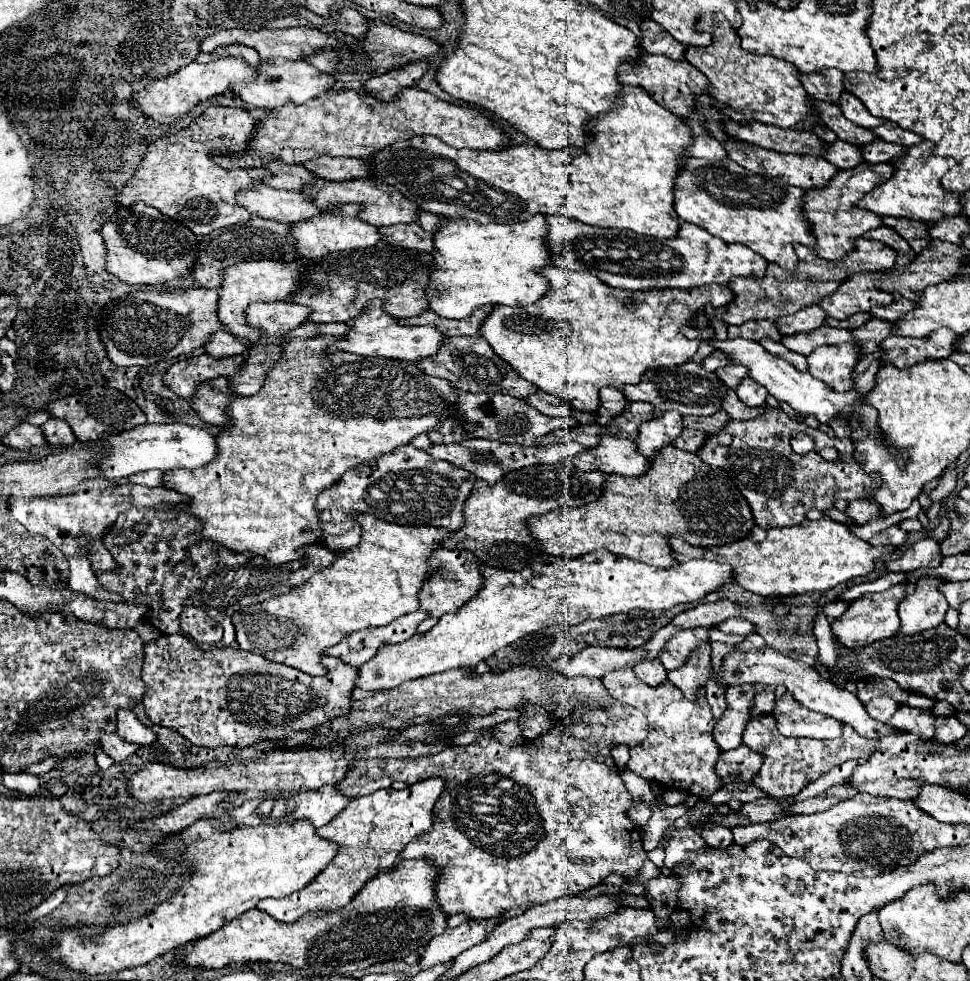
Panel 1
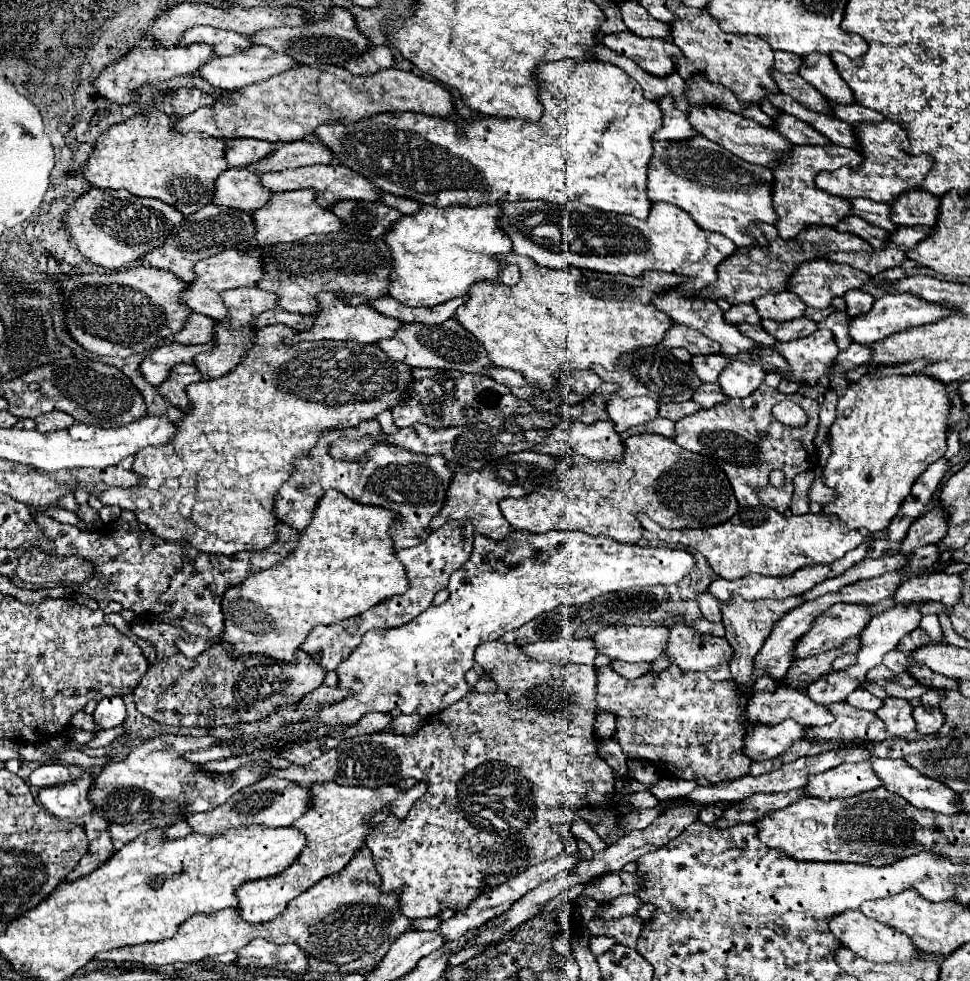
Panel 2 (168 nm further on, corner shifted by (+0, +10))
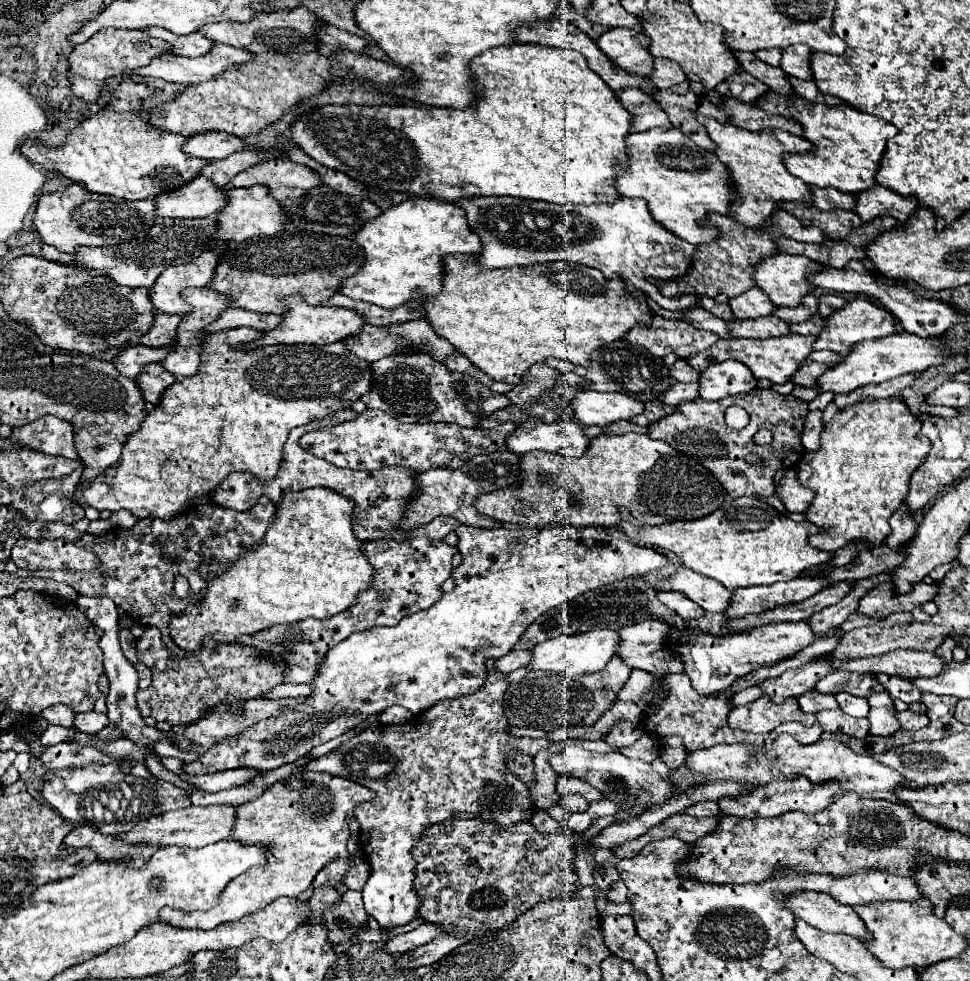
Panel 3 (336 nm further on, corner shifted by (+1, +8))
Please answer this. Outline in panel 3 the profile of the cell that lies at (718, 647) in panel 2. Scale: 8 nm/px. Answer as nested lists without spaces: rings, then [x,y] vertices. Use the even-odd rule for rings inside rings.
[[[647,619],[643,623],[637,625],[629,625],[621,629],[621,647],[619,647],[619,655],[637,669],[645,669],[653,675],[657,673],[681,673],[681,661],[677,661],[677,657],[673,657],[673,653],[669,653],[669,649],[665,649],[665,641],[669,641],[669,633],[671,627],[665,621],[659,619]]]

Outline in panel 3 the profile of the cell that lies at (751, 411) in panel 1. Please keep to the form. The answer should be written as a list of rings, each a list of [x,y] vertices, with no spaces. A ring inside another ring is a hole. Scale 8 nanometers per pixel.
[[[673,383],[667,393],[659,397],[667,405],[679,405],[683,401],[699,399],[699,383]]]

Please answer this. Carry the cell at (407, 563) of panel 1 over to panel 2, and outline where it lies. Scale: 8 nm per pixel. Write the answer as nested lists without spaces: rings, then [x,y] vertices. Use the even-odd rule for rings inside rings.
[[[330,489],[318,501],[310,525],[300,533],[296,549],[280,563],[248,575],[240,585],[228,587],[222,595],[222,613],[224,613],[224,633],[222,643],[230,643],[232,657],[260,653],[270,659],[294,661],[294,651],[304,643],[310,629],[318,623],[330,625],[360,615],[362,611],[374,607],[390,595],[406,591],[406,575],[402,563],[394,557],[394,545],[390,543],[388,529],[394,521],[394,513],[362,505],[348,499],[344,493]]]

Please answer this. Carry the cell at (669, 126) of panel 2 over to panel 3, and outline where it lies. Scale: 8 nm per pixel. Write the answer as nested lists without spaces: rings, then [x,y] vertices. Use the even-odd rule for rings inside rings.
[[[627,89],[627,91],[619,91],[619,99],[635,117],[631,131],[645,131],[651,127],[671,129],[669,119],[665,117],[663,109],[659,109],[661,105],[657,105],[657,101],[653,101],[651,95],[639,89]]]

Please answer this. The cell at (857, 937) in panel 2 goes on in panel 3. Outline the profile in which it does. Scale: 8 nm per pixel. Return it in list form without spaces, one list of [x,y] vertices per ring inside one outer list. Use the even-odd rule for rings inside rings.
[[[797,893],[787,899],[787,907],[795,917],[807,921],[809,925],[827,933],[845,933],[857,941],[869,941],[869,931],[865,923],[849,905],[833,901],[825,893]]]

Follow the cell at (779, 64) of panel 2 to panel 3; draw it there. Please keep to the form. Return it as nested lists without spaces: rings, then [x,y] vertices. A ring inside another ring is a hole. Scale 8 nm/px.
[[[769,49],[769,51],[759,51],[757,53],[757,57],[761,59],[761,61],[765,61],[767,65],[779,65],[781,63],[781,49]]]

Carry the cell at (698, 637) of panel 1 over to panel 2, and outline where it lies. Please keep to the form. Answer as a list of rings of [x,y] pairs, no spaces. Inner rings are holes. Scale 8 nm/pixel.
[[[606,627],[594,637],[598,655],[628,663],[654,661],[666,647],[666,627]]]

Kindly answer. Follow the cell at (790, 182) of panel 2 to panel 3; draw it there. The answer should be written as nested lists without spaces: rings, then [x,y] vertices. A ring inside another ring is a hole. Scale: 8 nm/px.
[[[697,115],[697,119],[705,125],[709,131],[709,137],[717,143],[715,155],[729,165],[729,171],[733,173],[733,185],[737,187],[737,195],[741,201],[735,201],[733,207],[733,219],[747,227],[765,227],[771,221],[771,215],[781,209],[779,203],[803,203],[811,205],[813,195],[809,185],[801,183],[799,177],[793,177],[785,169],[785,153],[813,153],[813,143],[805,141],[805,137],[791,135],[787,131],[757,131],[751,133],[747,129],[735,127],[735,125],[723,125],[715,119],[709,119],[705,115]]]

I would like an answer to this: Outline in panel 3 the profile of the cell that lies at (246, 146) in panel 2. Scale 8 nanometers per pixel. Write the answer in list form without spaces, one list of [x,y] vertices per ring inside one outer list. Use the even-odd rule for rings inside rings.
[[[221,131],[193,135],[183,145],[185,153],[193,157],[203,157],[203,159],[225,159],[229,157],[229,153],[239,153],[243,149],[247,149],[247,143],[243,139]]]

